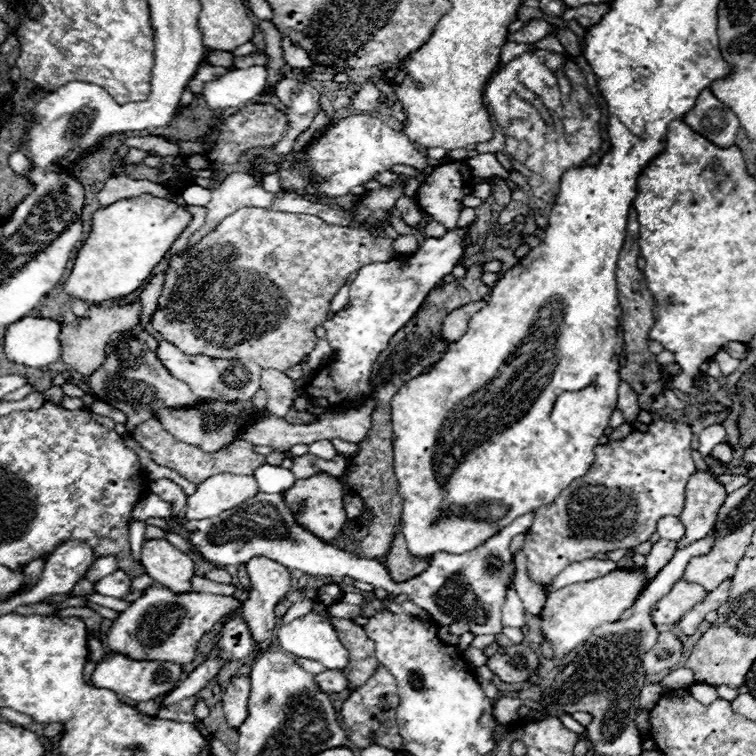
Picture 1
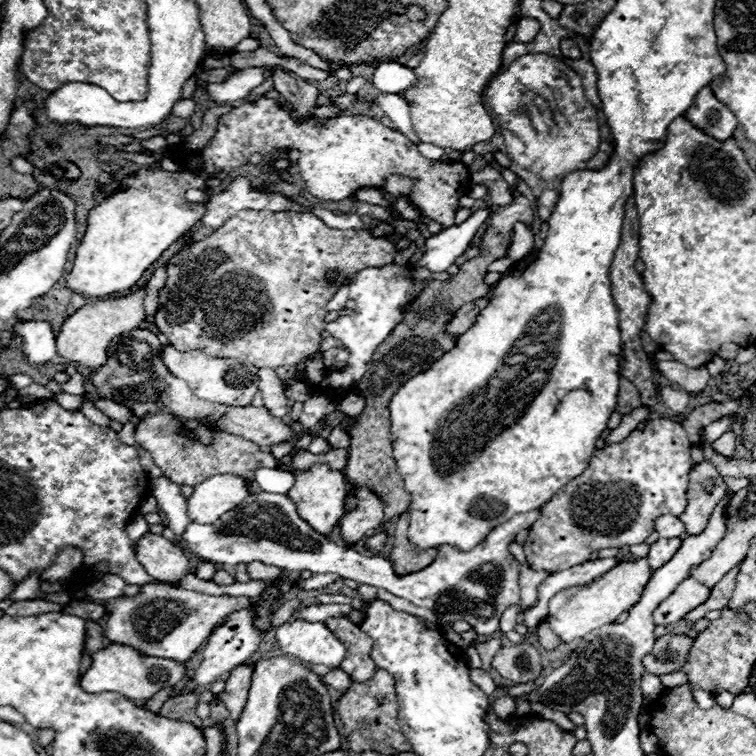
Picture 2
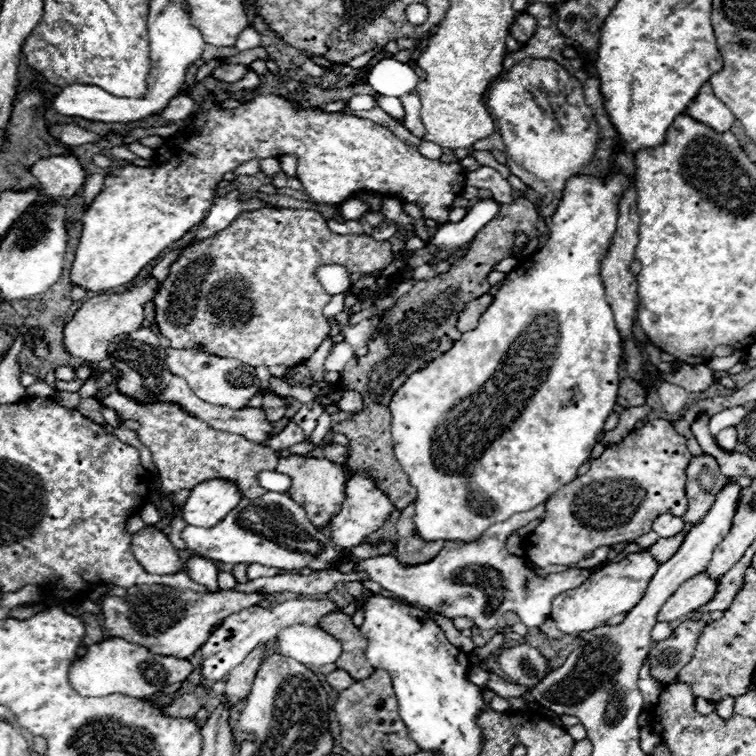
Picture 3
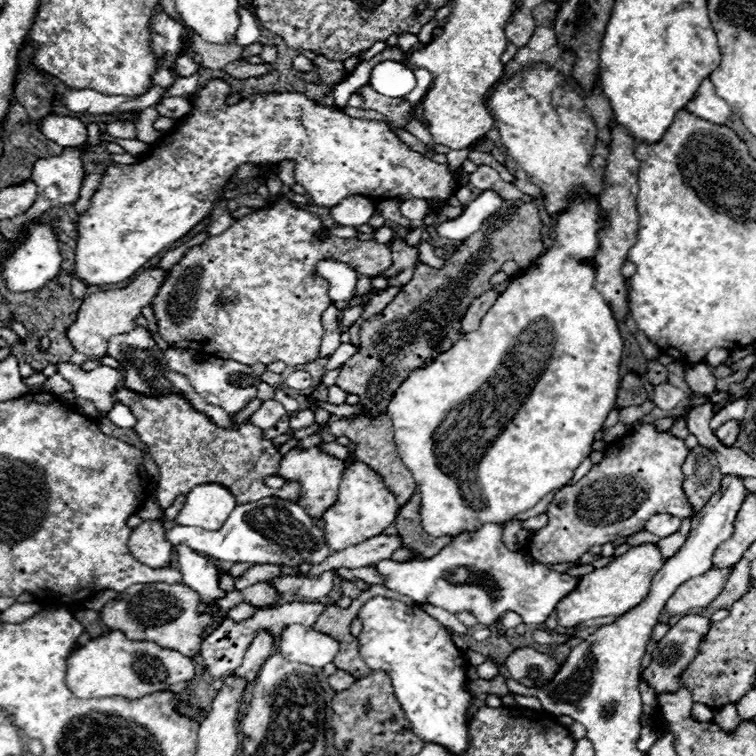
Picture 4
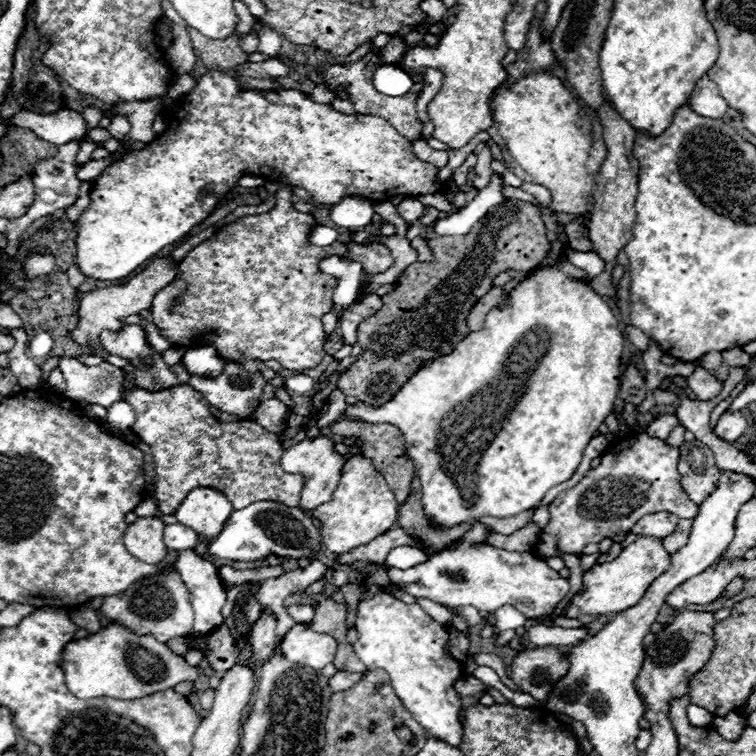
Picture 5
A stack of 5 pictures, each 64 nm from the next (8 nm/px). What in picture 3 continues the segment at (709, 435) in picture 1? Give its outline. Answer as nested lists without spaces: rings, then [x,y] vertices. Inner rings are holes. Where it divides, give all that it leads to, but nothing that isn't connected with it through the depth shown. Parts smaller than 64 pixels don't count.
[[[742,406],[724,410],[724,412],[716,414],[716,416],[712,416],[712,418],[710,418],[710,424],[708,424],[712,438],[716,438],[720,430],[724,430],[724,428],[728,428],[728,426],[736,426],[738,422],[742,422],[744,416],[746,416],[746,410],[744,410]]]

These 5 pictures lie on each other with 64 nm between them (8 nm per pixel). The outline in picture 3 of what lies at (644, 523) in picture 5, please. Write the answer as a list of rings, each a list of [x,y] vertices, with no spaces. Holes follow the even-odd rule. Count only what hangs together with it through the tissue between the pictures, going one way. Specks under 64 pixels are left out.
[[[660,514],[660,518],[656,518],[656,522],[652,522],[652,530],[660,538],[670,538],[684,530],[684,522],[682,522],[682,518],[676,518],[672,514]]]

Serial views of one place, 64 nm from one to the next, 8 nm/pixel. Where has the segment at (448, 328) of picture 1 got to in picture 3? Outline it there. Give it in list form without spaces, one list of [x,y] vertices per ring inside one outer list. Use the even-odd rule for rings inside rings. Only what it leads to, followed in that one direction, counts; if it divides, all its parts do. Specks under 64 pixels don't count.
[[[474,302],[468,304],[468,306],[460,312],[460,318],[458,318],[458,322],[456,322],[456,328],[458,328],[460,332],[468,332],[468,330],[476,328],[480,314],[482,314],[488,306],[490,306],[490,304],[474,304]]]

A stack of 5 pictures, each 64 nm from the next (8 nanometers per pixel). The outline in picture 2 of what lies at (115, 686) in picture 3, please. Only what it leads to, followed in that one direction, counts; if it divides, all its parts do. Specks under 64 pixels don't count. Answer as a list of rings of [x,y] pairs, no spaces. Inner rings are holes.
[[[110,644],[92,656],[92,666],[82,676],[82,688],[86,692],[118,692],[128,700],[148,700],[156,692],[176,686],[186,676],[184,664],[162,658],[144,658],[136,650]]]

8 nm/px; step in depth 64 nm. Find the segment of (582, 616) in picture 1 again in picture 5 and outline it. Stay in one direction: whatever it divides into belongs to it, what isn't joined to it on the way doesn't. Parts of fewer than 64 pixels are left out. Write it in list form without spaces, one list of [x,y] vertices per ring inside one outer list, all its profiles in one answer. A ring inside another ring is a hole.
[[[644,536],[636,540],[634,544],[626,546],[622,554],[604,564],[592,566],[588,572],[584,572],[584,584],[582,590],[570,600],[564,618],[580,618],[580,616],[602,616],[602,614],[618,614],[622,610],[632,608],[634,604],[640,602],[648,586],[660,576],[664,570],[668,570],[670,564],[670,554],[660,546],[658,538]]]

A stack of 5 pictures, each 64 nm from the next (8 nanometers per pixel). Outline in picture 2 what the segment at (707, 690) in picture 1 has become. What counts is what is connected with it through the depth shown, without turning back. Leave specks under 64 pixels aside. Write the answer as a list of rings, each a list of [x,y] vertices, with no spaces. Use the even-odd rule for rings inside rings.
[[[692,690],[692,696],[700,708],[710,708],[716,702],[716,696],[706,690]]]

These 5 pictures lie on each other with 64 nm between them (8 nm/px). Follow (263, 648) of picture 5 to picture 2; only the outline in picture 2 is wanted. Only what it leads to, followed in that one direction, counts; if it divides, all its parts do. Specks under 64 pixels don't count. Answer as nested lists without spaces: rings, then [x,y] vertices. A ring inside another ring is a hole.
[[[240,664],[238,668],[234,668],[226,680],[226,690],[220,694],[232,720],[240,720],[242,710],[246,706],[252,670],[254,670],[254,666],[250,666],[250,664]]]

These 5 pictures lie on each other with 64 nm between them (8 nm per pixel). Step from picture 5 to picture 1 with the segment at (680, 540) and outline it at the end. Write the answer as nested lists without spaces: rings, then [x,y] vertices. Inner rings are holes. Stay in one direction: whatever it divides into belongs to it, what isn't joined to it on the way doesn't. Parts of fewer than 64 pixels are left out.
[[[658,540],[652,546],[652,552],[646,556],[646,568],[644,568],[648,580],[656,578],[656,574],[672,560],[676,548],[678,548],[676,542],[664,542],[664,540]]]

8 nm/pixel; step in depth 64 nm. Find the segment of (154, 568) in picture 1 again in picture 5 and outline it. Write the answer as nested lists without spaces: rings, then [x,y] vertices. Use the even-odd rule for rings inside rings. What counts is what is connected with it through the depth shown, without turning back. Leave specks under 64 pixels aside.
[[[138,518],[124,534],[124,546],[146,564],[160,564],[168,548],[162,540],[164,524],[160,518]]]

